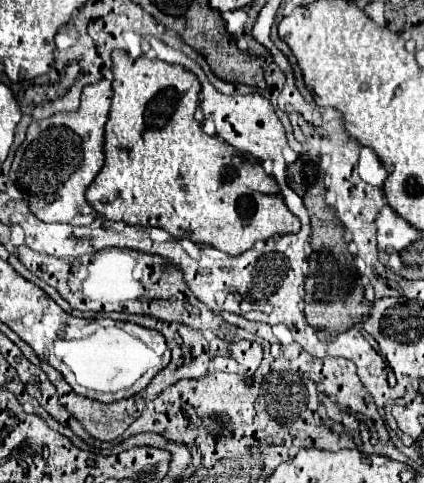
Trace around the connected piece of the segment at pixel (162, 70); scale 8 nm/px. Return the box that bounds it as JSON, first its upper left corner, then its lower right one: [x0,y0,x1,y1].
[86,51,300,255]

